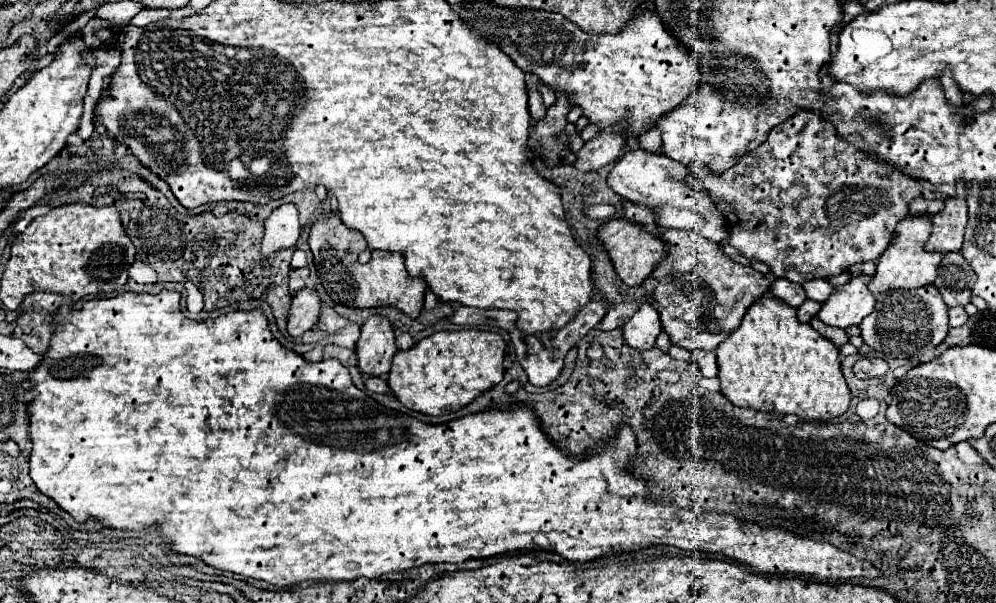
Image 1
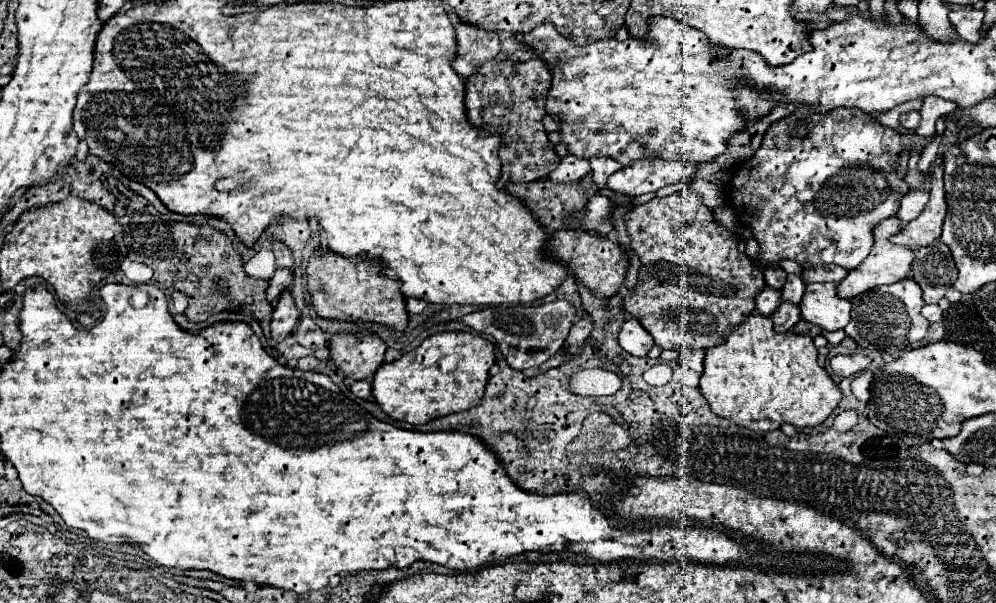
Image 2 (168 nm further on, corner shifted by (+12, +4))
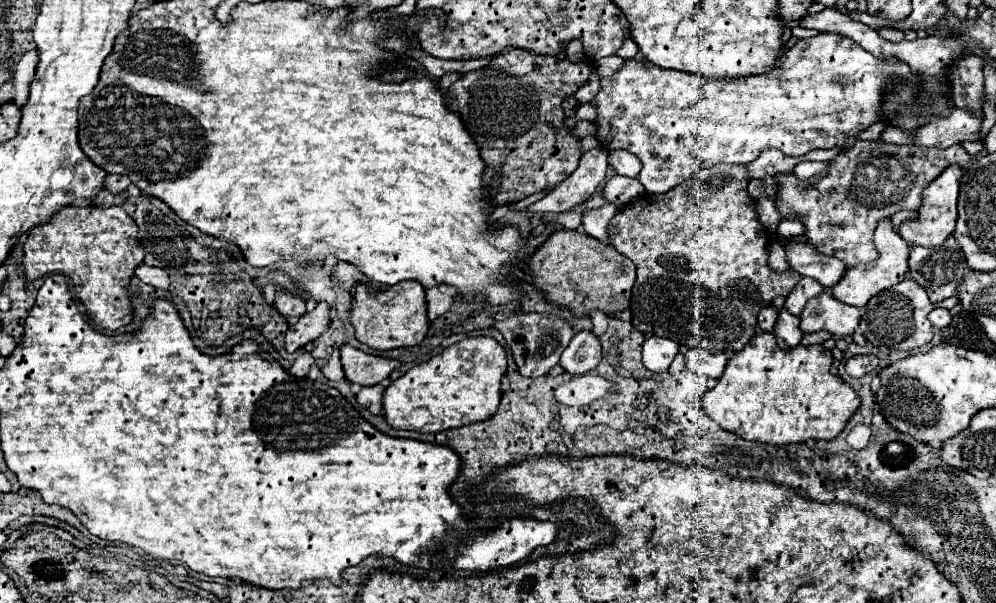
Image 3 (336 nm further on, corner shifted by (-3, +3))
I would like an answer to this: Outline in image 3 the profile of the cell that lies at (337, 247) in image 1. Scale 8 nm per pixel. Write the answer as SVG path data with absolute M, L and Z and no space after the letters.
M399 282L377 294L369 294L367 286L359 284L353 290L351 324L355 326L357 340L375 350L395 350L395 348L417 346L423 342L429 330L425 288L419 282Z

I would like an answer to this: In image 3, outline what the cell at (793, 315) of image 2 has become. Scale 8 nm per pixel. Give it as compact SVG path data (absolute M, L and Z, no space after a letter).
M785 308L779 312L779 320L775 324L775 338L777 338L779 348L783 350L799 346L803 338L803 332L799 330L799 318L791 316Z

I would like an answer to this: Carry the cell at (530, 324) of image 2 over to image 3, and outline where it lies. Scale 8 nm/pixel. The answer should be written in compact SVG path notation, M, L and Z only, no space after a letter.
M515 314L505 322L497 322L495 328L505 336L507 346L515 358L515 364L523 376L543 376L553 366L557 366L561 352L567 348L575 336L573 328L561 320L549 318L545 314Z

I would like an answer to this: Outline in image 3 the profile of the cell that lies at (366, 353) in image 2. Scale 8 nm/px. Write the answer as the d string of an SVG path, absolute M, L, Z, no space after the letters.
M347 344L341 346L341 362L345 378L359 386L375 386L381 380L389 378L395 368L399 368L397 360L373 356Z

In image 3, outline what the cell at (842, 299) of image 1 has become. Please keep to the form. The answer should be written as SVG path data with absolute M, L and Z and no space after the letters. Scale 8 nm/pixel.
M823 292L805 304L799 318L799 328L803 330L803 334L827 330L829 334L845 338L855 332L861 320L861 310L855 306L839 304L839 300L831 298L829 292Z

